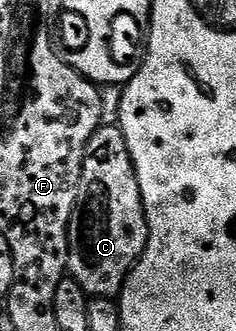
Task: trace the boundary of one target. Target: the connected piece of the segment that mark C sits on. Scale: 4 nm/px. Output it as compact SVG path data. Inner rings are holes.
M104 123L89 139L79 198L69 223L69 259L67 272L84 289L88 298L118 298L127 276L147 249L149 227L147 213L141 213L141 187L118 124Z

